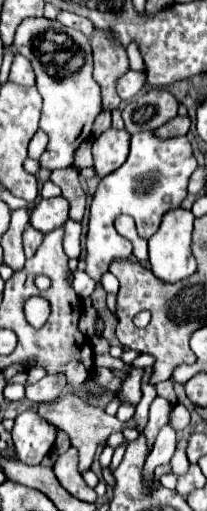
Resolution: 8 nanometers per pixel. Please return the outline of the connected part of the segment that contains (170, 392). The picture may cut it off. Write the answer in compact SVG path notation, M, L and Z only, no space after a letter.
M170 380L156 384L156 390L158 390L158 396L166 398L168 402L176 402L176 400L178 400L178 398L176 398L176 392L174 392L174 386L172 386Z

